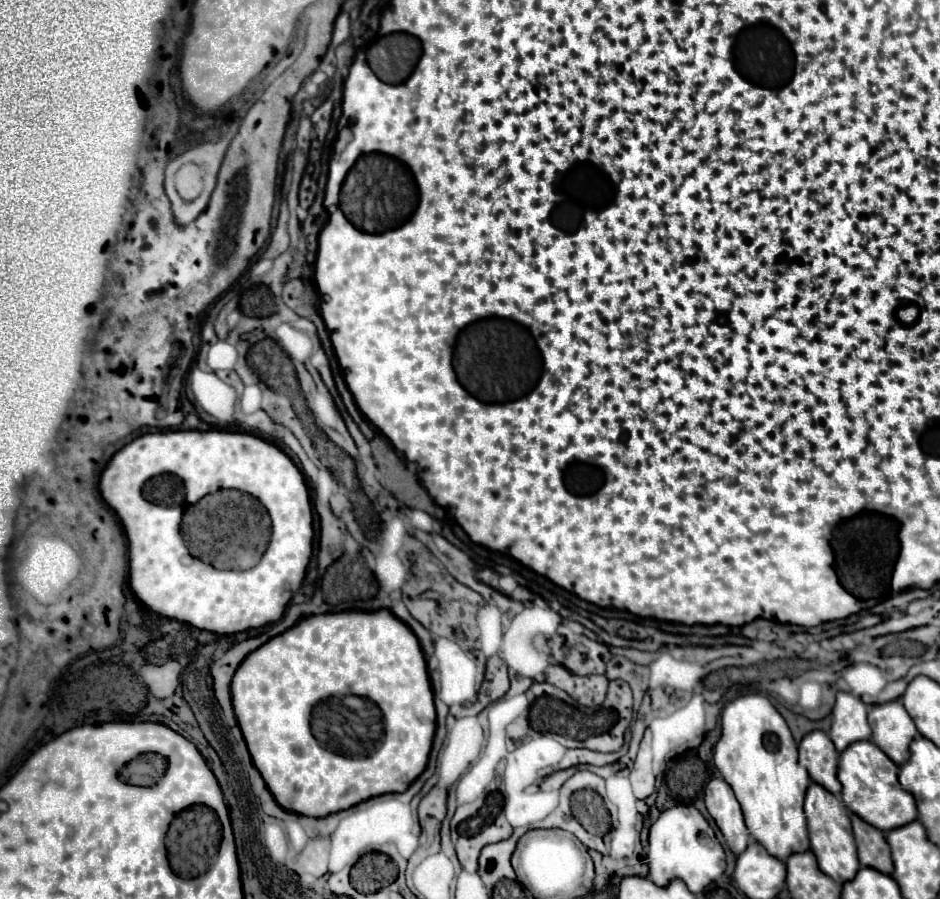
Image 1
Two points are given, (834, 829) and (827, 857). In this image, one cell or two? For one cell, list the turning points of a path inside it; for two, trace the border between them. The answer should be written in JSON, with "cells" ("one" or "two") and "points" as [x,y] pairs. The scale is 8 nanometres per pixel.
{"cells":"one","points":[[832,844],[828,854]]}

